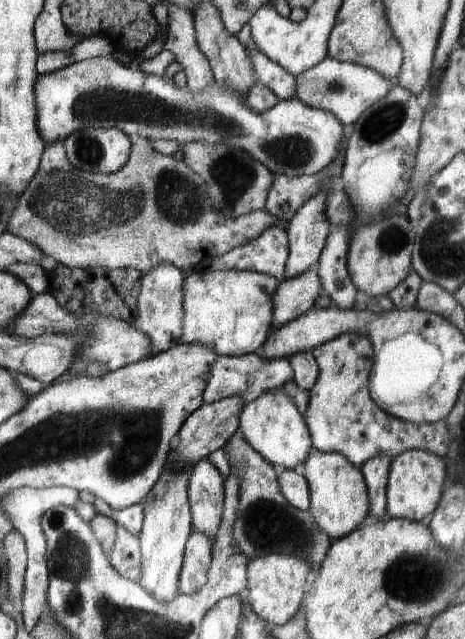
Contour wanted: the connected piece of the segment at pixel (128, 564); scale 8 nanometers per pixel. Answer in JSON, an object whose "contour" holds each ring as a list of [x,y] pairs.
{"contour":[[[116,526],[115,545],[113,551],[109,553],[109,561],[119,575],[137,583],[141,579],[141,561],[143,561],[139,538],[125,527]]]}

